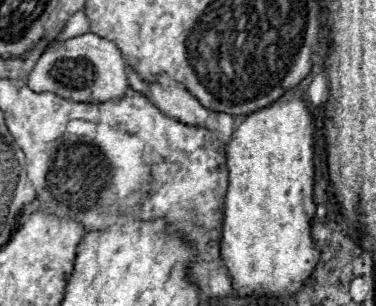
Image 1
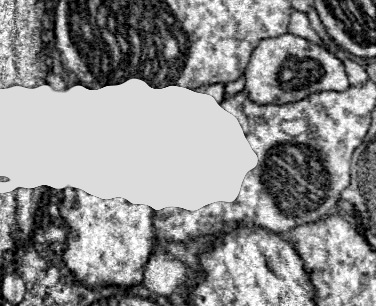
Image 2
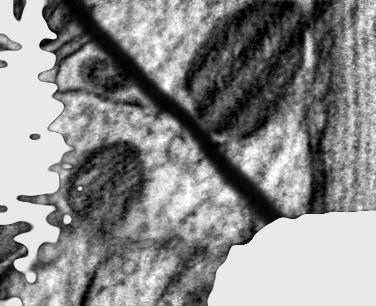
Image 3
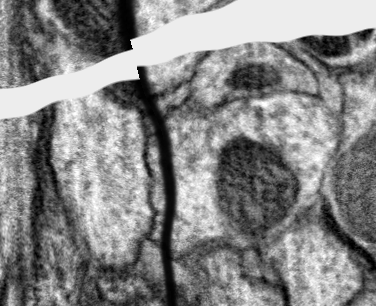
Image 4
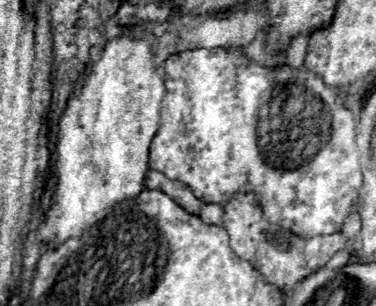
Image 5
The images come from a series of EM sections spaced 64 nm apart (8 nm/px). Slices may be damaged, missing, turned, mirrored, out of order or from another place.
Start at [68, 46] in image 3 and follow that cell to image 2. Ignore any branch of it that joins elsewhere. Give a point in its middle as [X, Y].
[298, 26]

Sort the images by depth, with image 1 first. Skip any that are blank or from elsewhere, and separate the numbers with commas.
1, 2, 3, 4, 5

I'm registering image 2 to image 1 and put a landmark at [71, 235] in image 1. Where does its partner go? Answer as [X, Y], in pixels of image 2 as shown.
[304, 235]

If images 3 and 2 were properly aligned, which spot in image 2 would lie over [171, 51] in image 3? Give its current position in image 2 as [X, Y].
[200, 20]

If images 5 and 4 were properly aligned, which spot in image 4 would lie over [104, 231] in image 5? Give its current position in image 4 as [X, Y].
[105, 43]

